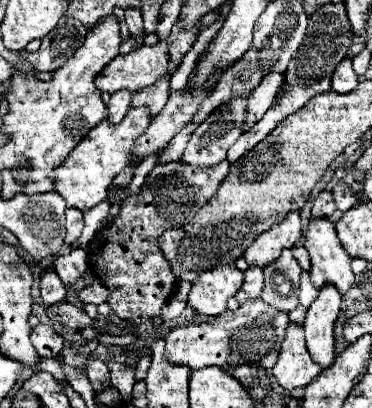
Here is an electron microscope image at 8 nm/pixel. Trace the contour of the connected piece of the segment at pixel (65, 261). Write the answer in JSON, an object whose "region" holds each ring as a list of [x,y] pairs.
{"region":[[[76,249],[67,255],[58,256],[52,264],[52,268],[67,287],[73,286],[89,266],[88,252],[83,249]]]}

